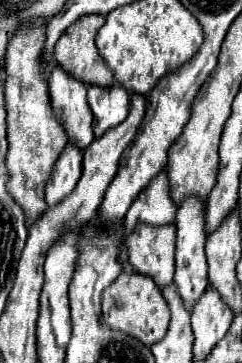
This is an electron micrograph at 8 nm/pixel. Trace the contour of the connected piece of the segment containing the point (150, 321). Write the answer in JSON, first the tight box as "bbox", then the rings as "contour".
{"bbox":[103,269,169,347],"contour":[[[125,269],[103,293],[103,319],[111,329],[119,329],[149,347],[161,341],[169,327],[169,305],[151,277],[143,277],[133,269]]]}

